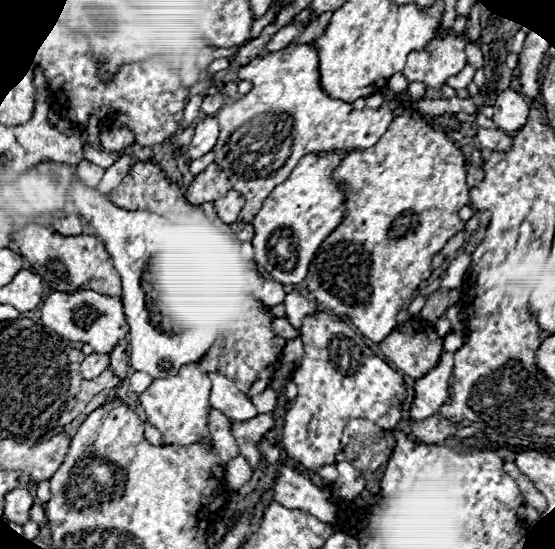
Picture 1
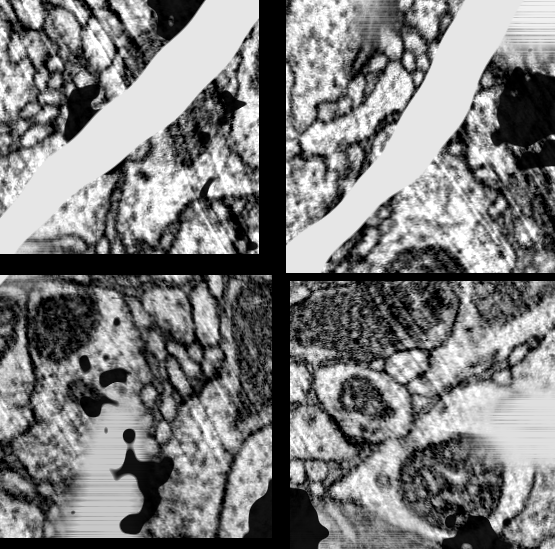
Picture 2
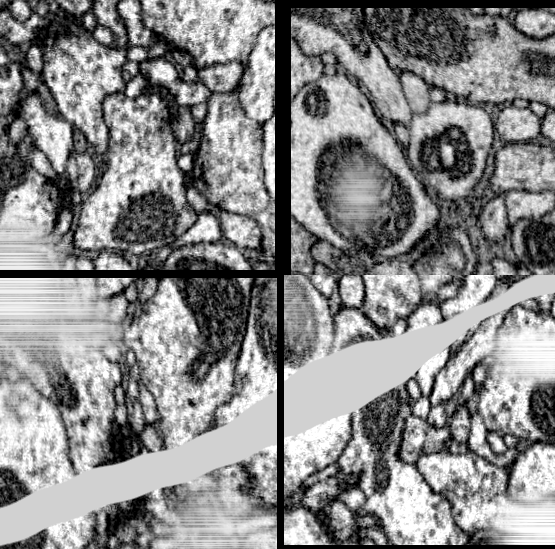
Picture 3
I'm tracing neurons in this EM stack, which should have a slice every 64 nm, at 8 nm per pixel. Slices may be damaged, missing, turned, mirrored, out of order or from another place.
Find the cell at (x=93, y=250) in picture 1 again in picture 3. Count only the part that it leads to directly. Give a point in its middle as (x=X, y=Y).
(x=523, y=165)

